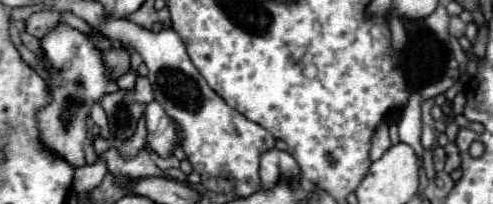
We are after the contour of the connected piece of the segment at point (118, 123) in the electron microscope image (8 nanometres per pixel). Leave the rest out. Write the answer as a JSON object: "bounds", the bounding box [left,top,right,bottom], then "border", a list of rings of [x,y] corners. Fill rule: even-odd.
{"bounds":[100,77,154,141],"border":[[[146,77],[136,79],[136,89],[134,91],[116,91],[116,93],[106,93],[100,101],[108,115],[110,123],[110,133],[112,137],[126,141],[134,135],[136,123],[144,111],[144,107],[154,101],[154,91],[152,85]]]}

